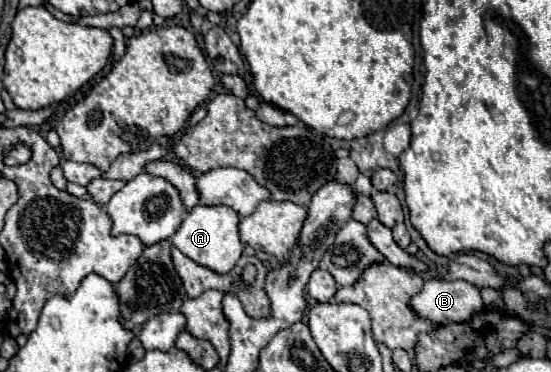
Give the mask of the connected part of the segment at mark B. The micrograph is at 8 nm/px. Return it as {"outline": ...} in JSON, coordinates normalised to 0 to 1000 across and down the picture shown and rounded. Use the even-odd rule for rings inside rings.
{"outline":[[[779,750],[764,788],[746,804],[746,825],[760,852],[786,868],[840,868],[855,863],[862,841],[880,831],[869,772],[848,755],[804,755]]]}

